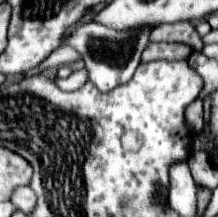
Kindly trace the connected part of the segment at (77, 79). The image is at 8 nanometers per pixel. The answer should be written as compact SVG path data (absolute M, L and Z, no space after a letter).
M86 70L74 72L74 74L68 76L66 80L62 80L62 78L54 78L54 82L56 82L62 90L76 90L76 88L80 88L80 86L86 82Z

